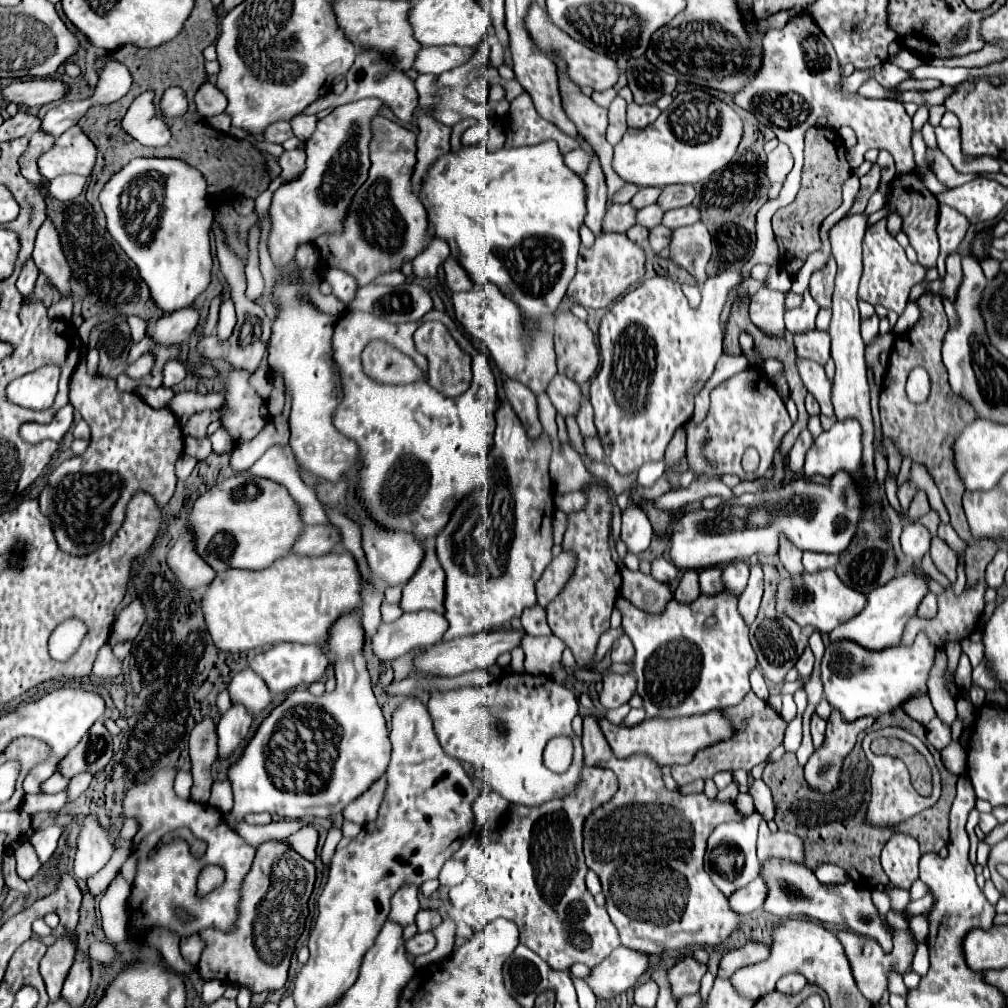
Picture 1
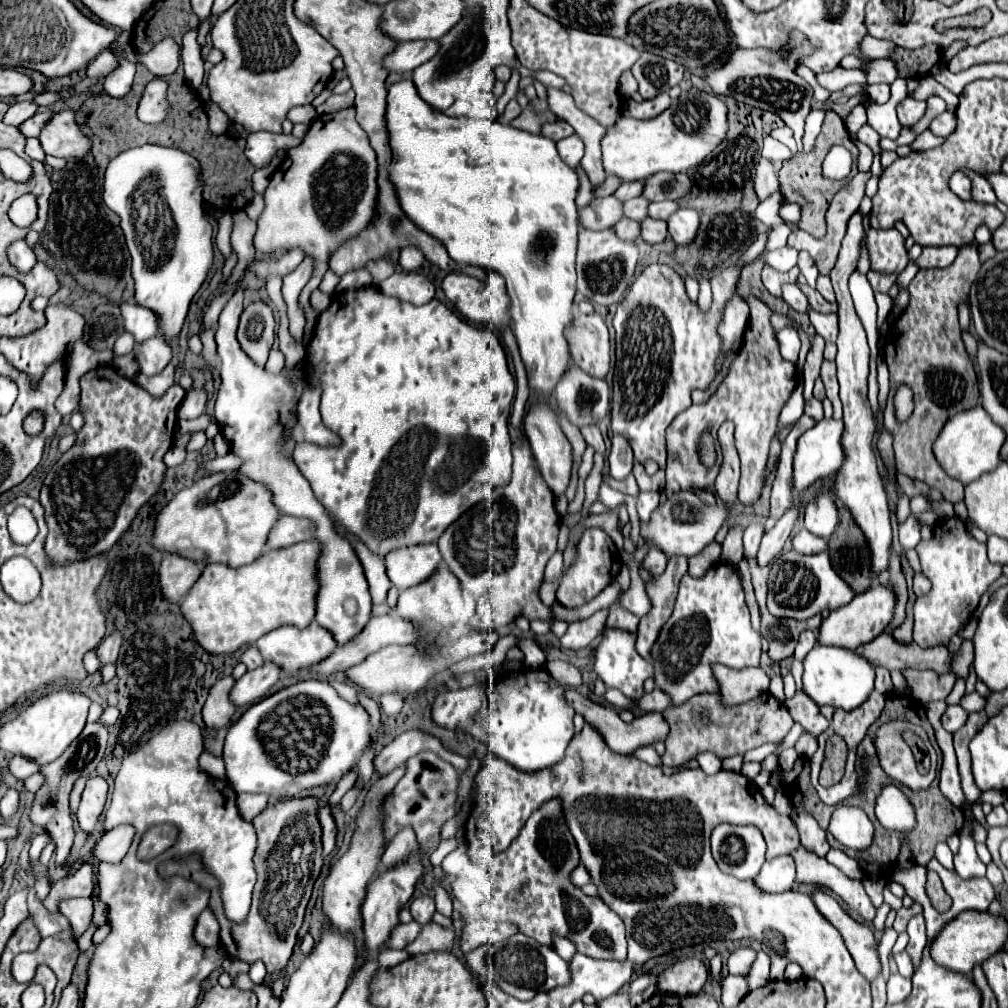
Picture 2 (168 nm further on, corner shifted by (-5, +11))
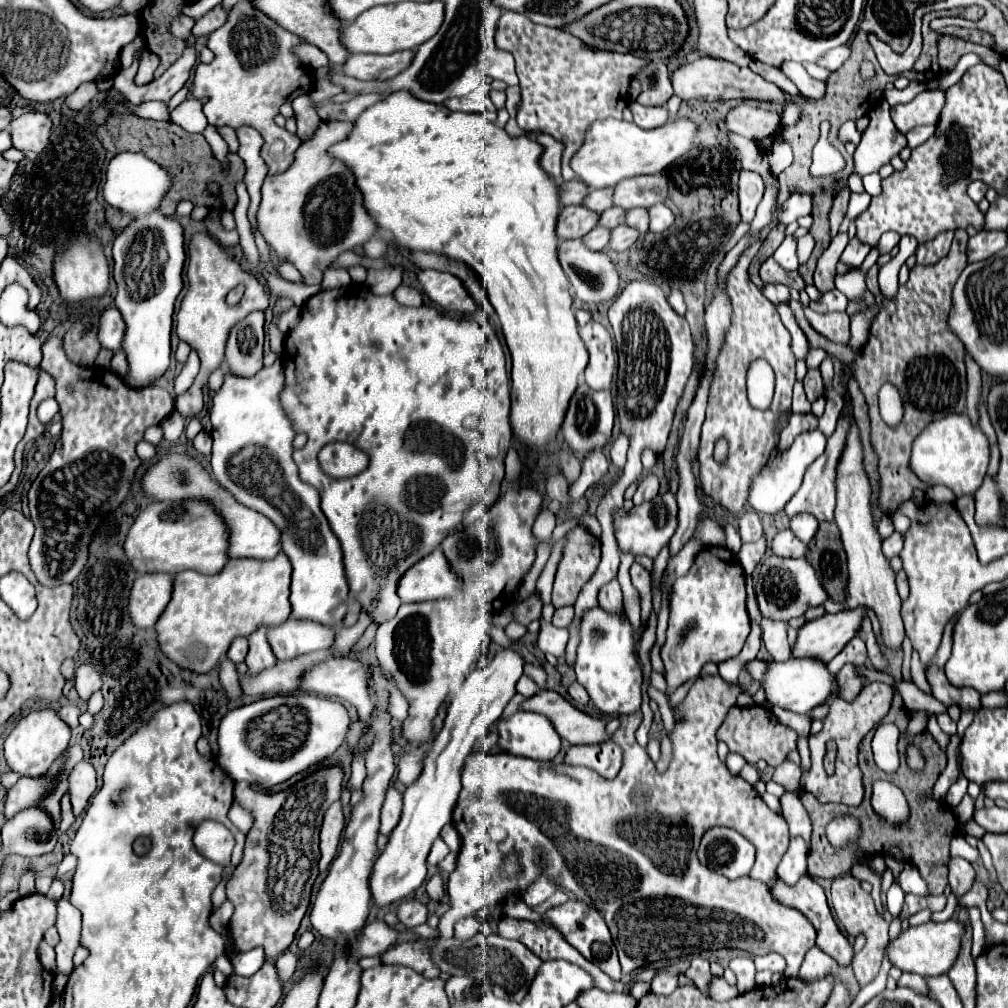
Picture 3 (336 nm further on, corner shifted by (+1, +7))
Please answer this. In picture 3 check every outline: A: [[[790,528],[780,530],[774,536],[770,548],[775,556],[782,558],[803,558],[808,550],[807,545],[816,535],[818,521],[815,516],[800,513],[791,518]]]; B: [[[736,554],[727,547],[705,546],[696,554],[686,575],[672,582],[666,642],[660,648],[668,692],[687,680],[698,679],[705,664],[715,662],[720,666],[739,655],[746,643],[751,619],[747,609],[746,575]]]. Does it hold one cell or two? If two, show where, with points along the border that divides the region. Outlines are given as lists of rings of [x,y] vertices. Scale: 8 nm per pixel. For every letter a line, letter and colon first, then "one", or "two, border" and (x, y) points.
A: two, border (788, 529), (797, 538), (806, 545)
B: one

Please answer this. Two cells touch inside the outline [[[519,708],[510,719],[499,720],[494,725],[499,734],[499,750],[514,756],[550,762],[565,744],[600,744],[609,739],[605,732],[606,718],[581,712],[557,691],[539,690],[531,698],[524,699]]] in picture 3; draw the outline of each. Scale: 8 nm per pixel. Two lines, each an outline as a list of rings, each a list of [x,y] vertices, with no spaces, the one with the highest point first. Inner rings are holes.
[[[539,690],[531,698],[524,699],[519,708],[519,710],[541,714],[546,717],[552,723],[554,731],[559,734],[561,741],[566,745],[600,744],[600,742],[609,739],[605,732],[606,718],[581,712],[576,704],[566,700],[557,691]]]
[[[517,710],[510,719],[495,723],[499,750],[538,761],[552,761],[564,748],[552,723],[541,714]]]

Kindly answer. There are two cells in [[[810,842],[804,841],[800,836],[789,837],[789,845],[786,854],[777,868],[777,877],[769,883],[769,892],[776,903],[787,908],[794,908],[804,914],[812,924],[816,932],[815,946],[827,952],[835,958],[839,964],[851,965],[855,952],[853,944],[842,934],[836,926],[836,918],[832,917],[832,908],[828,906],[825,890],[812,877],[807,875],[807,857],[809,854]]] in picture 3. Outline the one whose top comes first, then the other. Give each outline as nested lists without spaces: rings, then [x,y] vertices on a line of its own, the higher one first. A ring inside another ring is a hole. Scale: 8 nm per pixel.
[[[800,836],[789,837],[788,849],[777,868],[777,877],[786,884],[796,884],[798,879],[807,875],[809,847],[810,842]]]
[[[808,875],[798,879],[796,884],[786,884],[780,877],[776,877],[769,883],[769,892],[772,894],[773,900],[776,900],[776,903],[782,904],[782,906],[787,908],[796,909],[801,914],[804,914],[804,917],[812,924],[816,932],[815,946],[823,950],[823,952],[827,952],[839,964],[851,965],[855,956],[853,944],[847,940],[842,931],[836,926],[836,918],[832,917],[832,908],[828,906],[828,900],[824,891],[823,887]]]

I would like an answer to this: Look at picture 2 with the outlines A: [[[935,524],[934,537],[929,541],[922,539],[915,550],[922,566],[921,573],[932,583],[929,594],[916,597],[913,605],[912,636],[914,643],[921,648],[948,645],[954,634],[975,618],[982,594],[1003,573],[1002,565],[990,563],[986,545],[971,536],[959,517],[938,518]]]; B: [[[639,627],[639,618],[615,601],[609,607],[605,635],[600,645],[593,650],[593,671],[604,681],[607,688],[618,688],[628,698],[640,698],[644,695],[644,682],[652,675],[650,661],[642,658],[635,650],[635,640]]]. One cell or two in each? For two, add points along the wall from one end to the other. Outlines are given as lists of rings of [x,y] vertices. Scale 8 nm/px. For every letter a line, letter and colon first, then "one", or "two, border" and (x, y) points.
A: one
B: two, border (606, 626), (621, 630), (636, 633)

